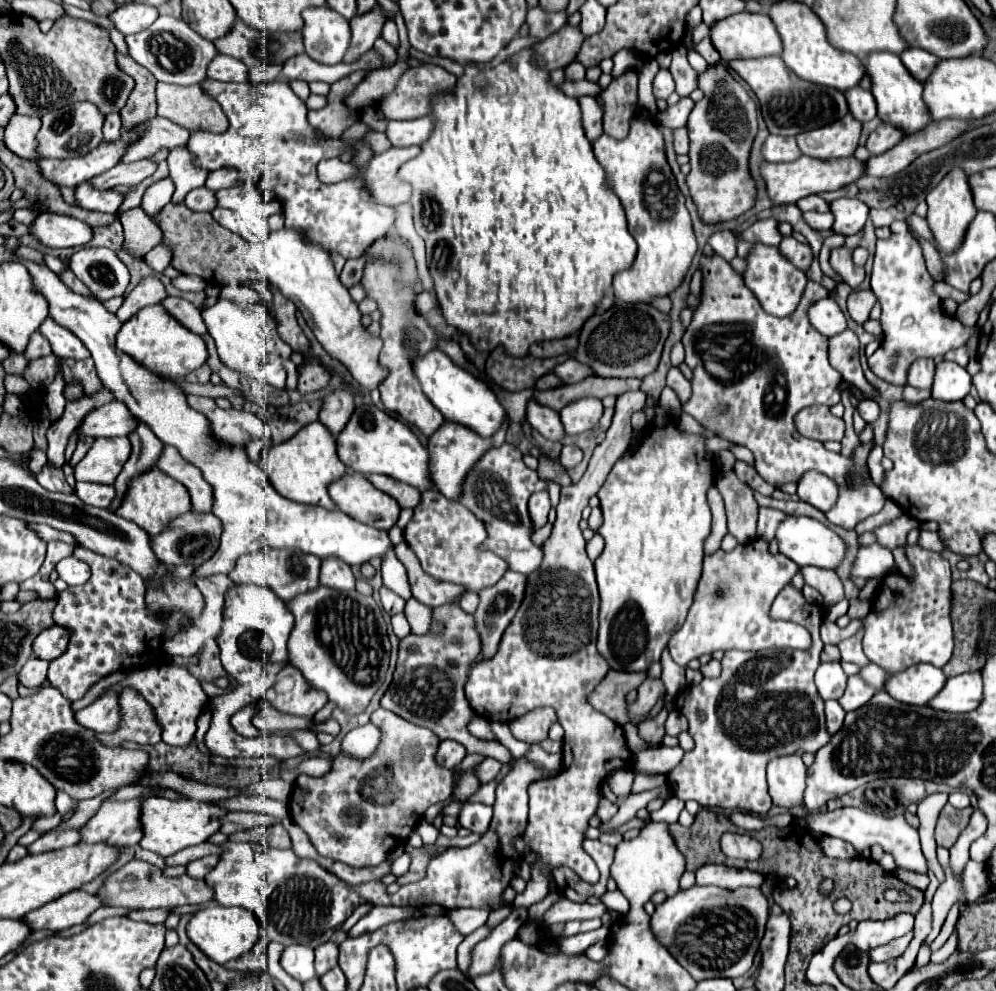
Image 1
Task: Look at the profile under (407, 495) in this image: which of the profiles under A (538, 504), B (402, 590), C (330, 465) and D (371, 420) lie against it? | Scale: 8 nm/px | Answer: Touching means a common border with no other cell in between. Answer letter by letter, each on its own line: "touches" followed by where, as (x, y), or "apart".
A: apart
B: apart
C: apart
D: touches (396, 479)

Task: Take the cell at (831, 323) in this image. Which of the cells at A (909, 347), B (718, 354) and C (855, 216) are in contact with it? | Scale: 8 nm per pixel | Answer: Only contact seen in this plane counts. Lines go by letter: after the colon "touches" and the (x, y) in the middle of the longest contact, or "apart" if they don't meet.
A: apart
B: touches (811, 322)
C: apart

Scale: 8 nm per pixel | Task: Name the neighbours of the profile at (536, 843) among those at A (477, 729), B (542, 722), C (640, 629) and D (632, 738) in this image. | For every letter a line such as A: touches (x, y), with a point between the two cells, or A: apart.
A: touches (484, 718)
B: touches (535, 708)
C: touches (599, 651)
D: touches (627, 742)

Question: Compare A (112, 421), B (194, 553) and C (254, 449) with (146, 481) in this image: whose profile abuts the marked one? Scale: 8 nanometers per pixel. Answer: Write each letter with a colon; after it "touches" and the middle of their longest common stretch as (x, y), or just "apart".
A: apart
B: touches (171, 520)
C: apart

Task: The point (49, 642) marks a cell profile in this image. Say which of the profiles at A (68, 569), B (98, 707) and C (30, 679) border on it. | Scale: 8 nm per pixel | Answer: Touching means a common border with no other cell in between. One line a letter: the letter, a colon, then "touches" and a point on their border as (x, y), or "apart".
A: apart
B: apart
C: touches (40, 659)

